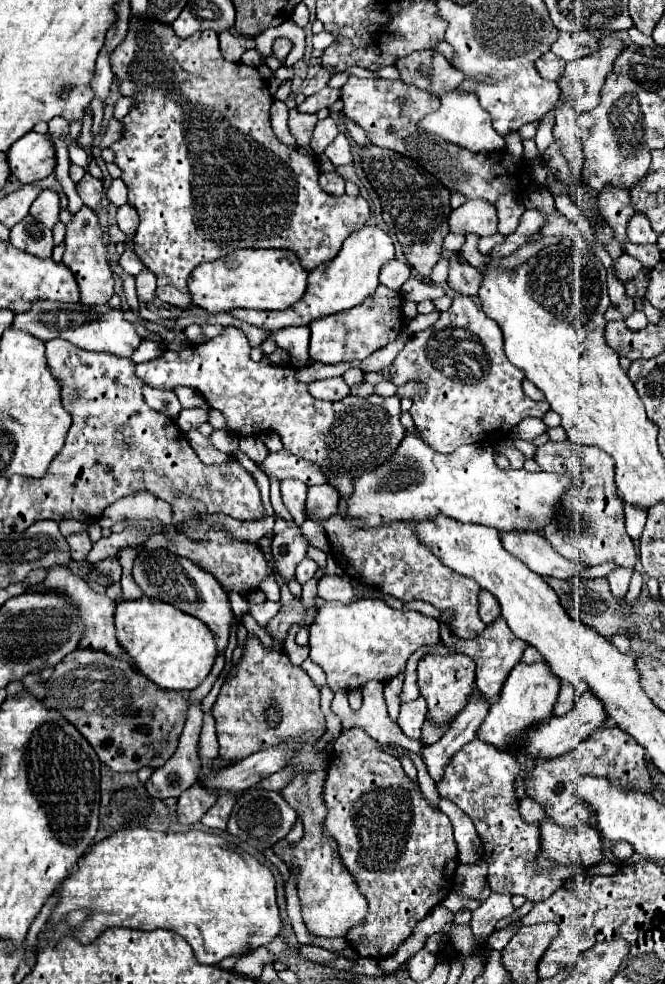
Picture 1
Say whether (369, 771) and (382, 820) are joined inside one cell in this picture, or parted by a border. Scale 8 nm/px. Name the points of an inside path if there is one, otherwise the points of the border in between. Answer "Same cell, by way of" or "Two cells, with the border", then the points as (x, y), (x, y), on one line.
Same cell, by way of (371, 788)

